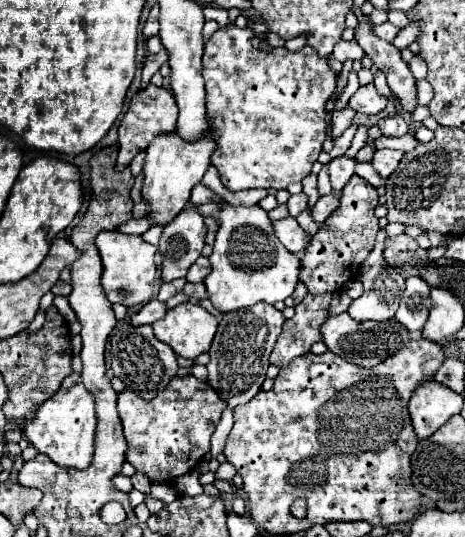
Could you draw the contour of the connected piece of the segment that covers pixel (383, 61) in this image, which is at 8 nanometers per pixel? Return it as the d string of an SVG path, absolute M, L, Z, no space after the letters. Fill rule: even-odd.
M358 22L354 32L360 48L372 58L374 66L386 74L392 94L400 98L406 112L412 112L416 108L416 80L408 64L400 58L398 48L376 36L372 22Z

